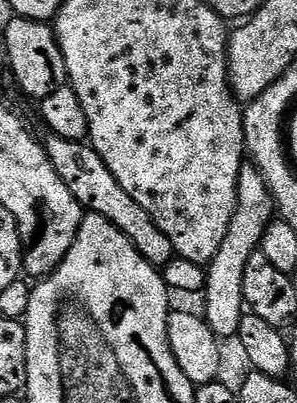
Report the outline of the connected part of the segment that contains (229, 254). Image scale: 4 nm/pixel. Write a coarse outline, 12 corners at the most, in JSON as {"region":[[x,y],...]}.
{"region":[[242,164],[227,238],[205,272],[203,319],[237,335],[243,274],[274,219],[273,193]]}

